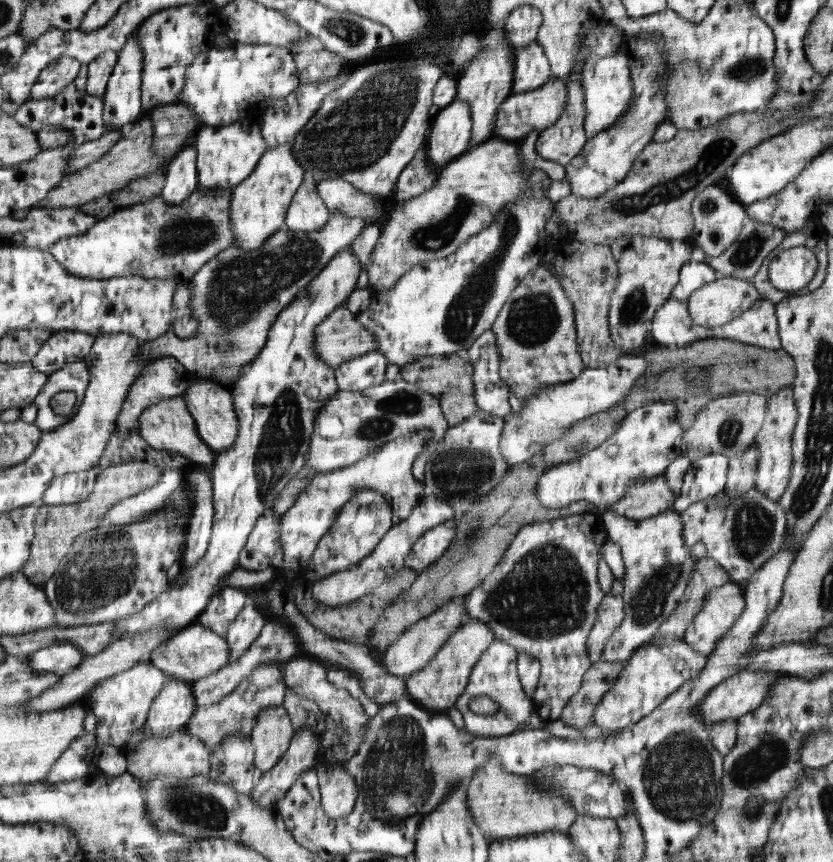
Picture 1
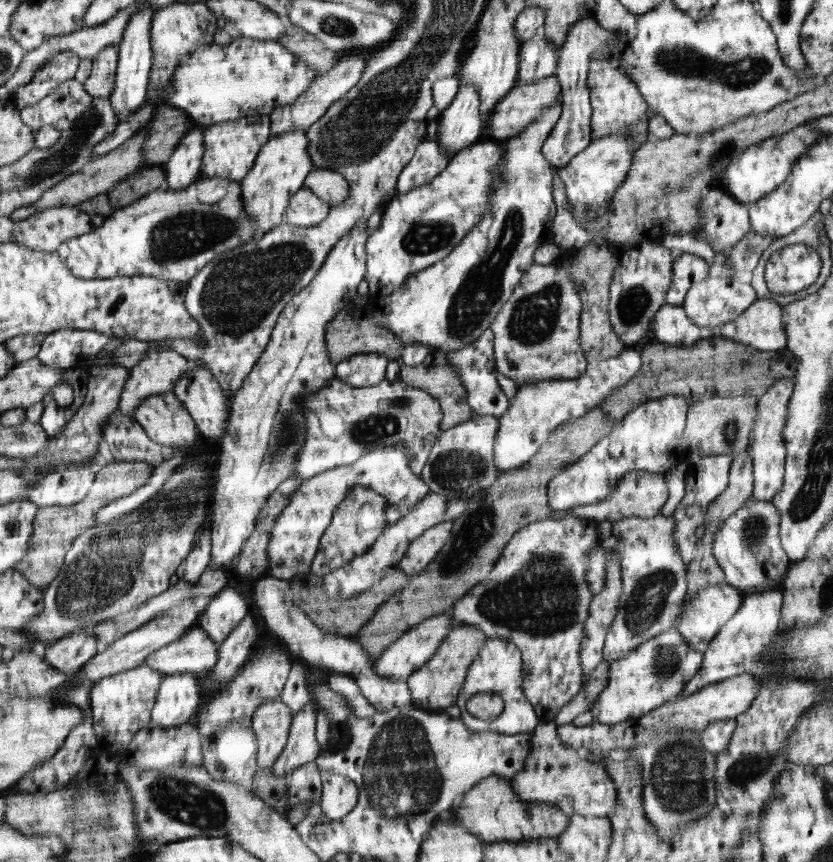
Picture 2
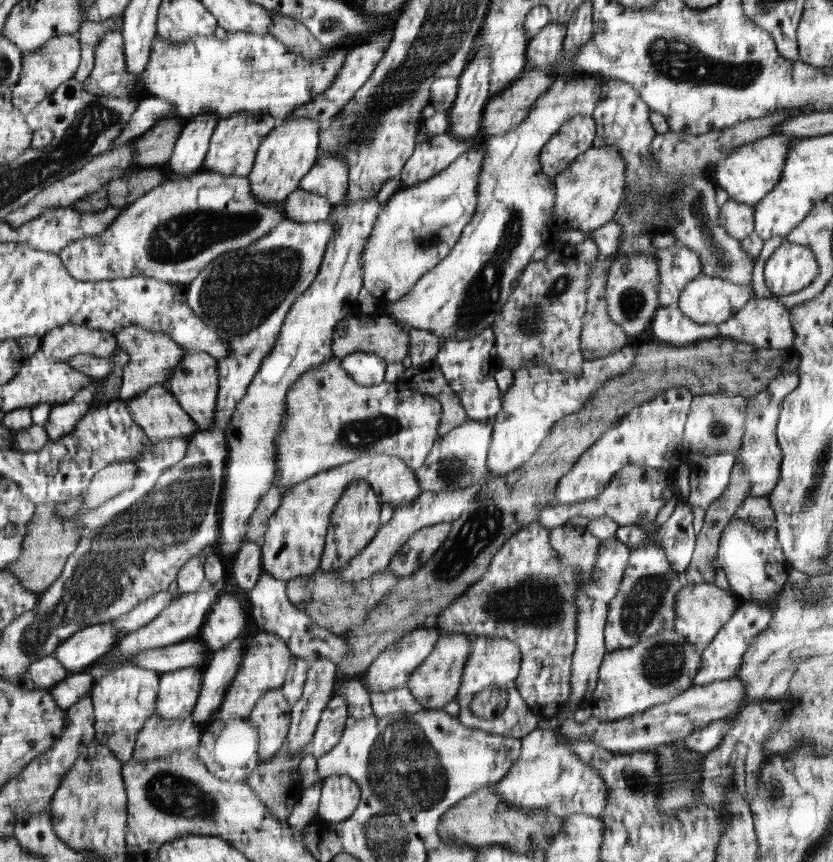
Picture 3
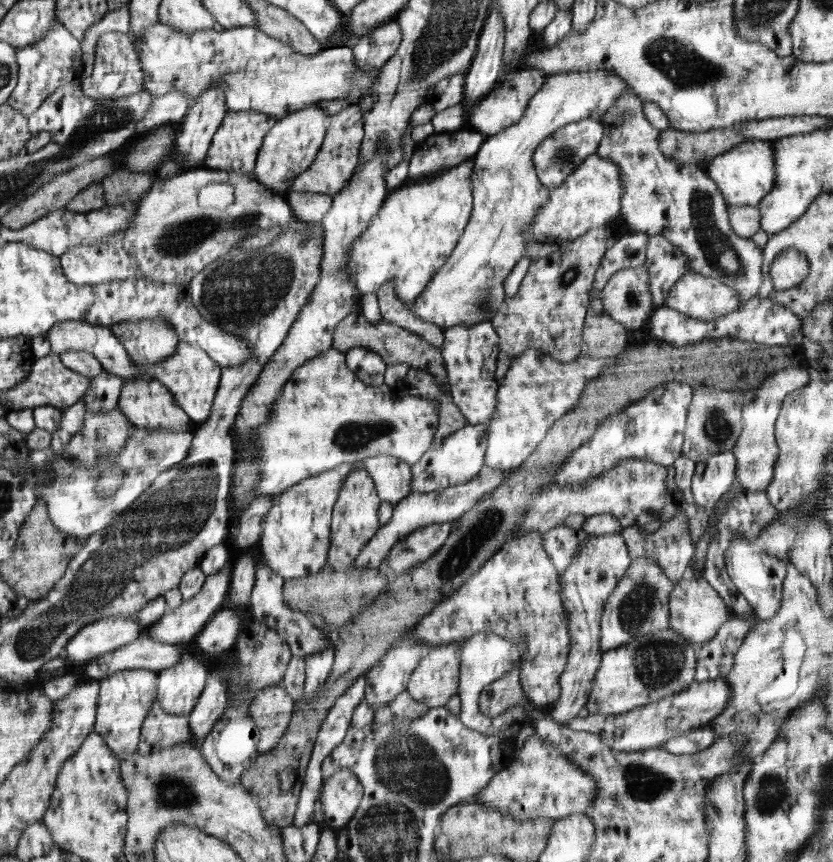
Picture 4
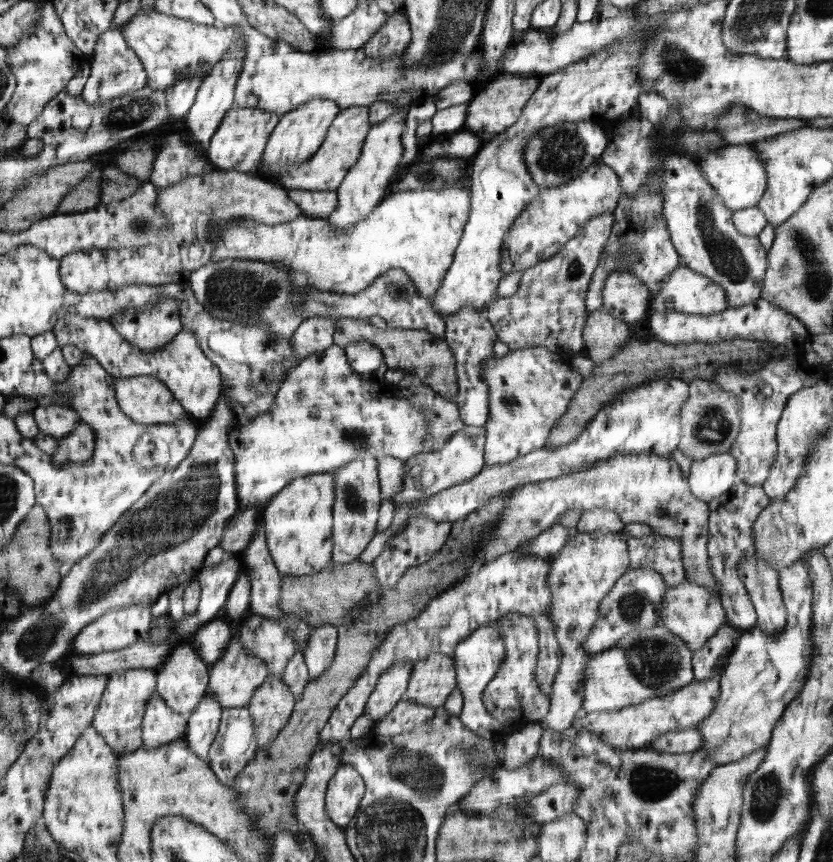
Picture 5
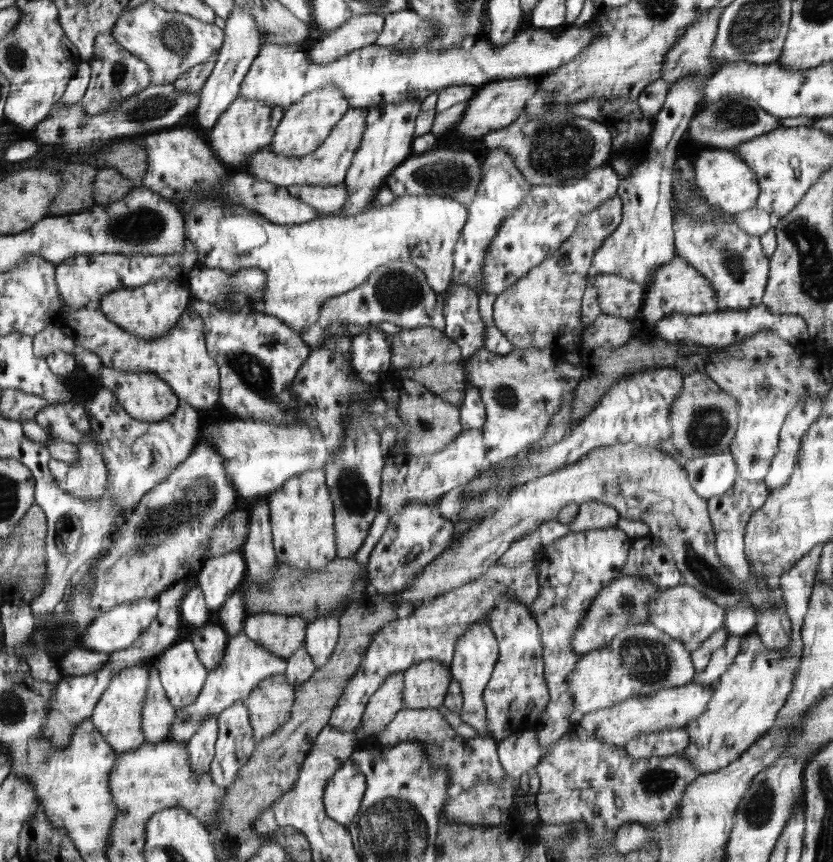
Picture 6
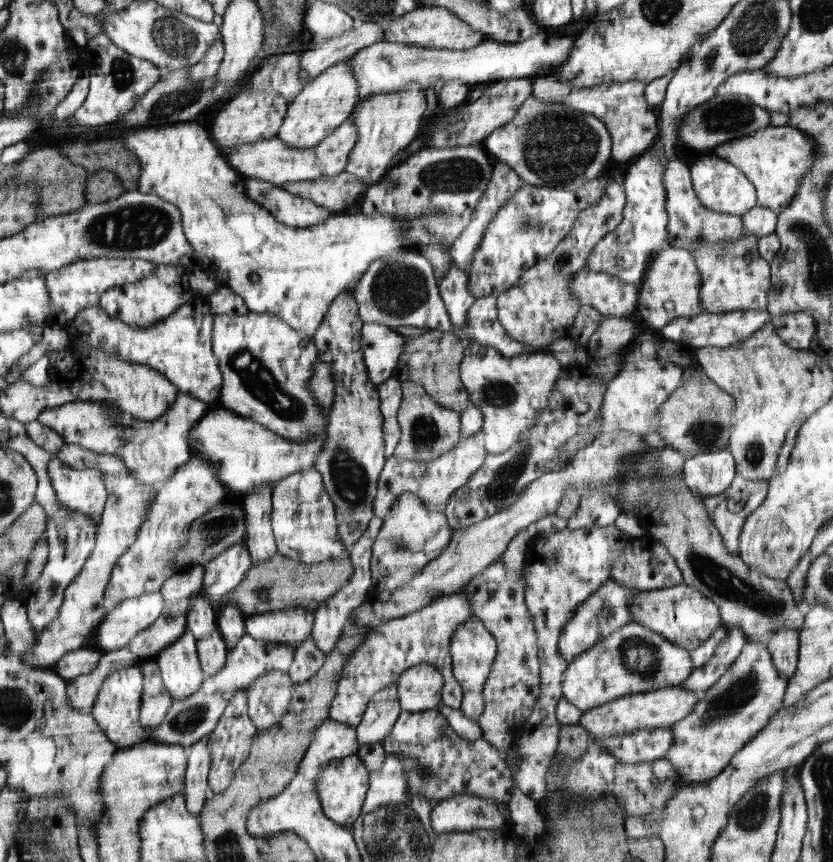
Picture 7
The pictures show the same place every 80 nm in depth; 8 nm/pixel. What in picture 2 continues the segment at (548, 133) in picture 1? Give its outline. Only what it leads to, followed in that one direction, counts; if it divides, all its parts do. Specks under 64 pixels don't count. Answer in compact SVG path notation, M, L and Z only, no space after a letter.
M582 16L581 19L576 20L569 27L566 36L563 46L557 51L556 69L553 74L560 83L559 95L563 100L563 112L541 148L544 159L557 169L564 167L591 143L591 104L586 85L588 58L596 50L604 50L606 46L616 41L616 34L613 31L600 27L593 17L589 16Z

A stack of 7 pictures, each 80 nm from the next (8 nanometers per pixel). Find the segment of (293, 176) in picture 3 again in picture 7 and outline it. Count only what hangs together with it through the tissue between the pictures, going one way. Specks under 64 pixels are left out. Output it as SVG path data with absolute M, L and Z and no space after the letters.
M348 56L320 72L315 79L307 83L296 98L288 103L287 114L276 134L279 141L285 142L287 147L293 149L315 147L351 115L358 102L356 80L348 67L348 62L351 59L352 56Z

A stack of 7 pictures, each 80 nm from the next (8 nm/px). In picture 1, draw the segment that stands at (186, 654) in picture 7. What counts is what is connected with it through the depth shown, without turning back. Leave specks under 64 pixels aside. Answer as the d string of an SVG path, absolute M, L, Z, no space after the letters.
M167 678L148 710L143 726L157 736L165 736L183 728L192 716L191 682Z

